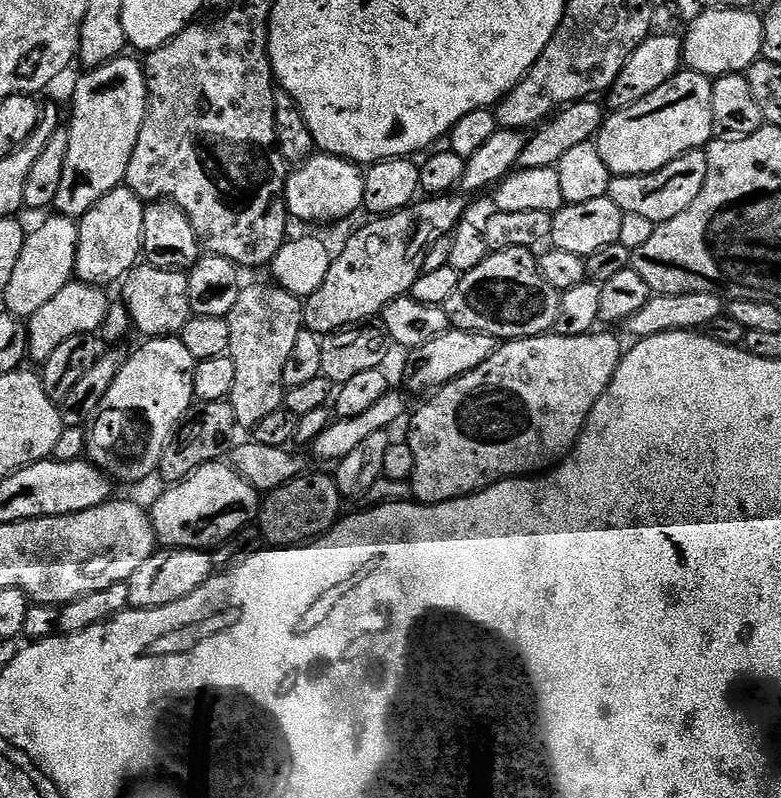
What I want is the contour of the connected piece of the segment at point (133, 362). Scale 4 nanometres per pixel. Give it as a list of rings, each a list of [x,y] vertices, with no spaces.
[[[176,336],[148,338],[121,364],[106,390],[99,411],[86,428],[84,451],[89,464],[124,484],[136,484],[160,467],[164,447],[194,403],[194,370],[198,361]]]

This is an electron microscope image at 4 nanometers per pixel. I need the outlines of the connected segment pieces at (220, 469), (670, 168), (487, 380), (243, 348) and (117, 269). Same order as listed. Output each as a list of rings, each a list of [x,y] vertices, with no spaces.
[[[217,462],[207,464],[190,473],[185,480],[163,489],[164,493],[157,498],[150,508],[151,532],[165,549],[198,548],[212,550],[232,539],[237,532],[245,531],[249,527],[248,519],[253,519],[262,500],[255,488],[245,483],[227,463]]]
[[[704,150],[688,152],[674,162],[670,162],[662,170],[651,172],[645,176],[613,176],[608,184],[608,197],[625,214],[638,214],[638,218],[646,218],[650,223],[664,224],[670,218],[678,218],[702,194],[702,186],[706,186],[708,173],[708,153]]]
[[[593,331],[586,336],[558,336],[555,334],[545,334],[542,336],[527,336],[521,340],[510,340],[501,343],[496,352],[489,360],[482,362],[472,372],[460,376],[457,380],[452,380],[439,389],[417,413],[414,412],[409,430],[407,445],[414,454],[412,463],[412,478],[410,487],[414,494],[413,499],[421,504],[444,504],[446,501],[456,500],[458,497],[470,496],[475,492],[488,488],[490,485],[498,483],[504,479],[519,479],[529,476],[536,476],[561,463],[565,456],[576,446],[576,441],[580,438],[580,433],[584,430],[584,424],[588,416],[594,410],[598,398],[610,386],[610,382],[616,373],[616,367],[622,359],[622,347],[608,332]]]
[[[279,286],[272,288],[248,288],[241,291],[238,302],[234,302],[234,310],[226,317],[230,326],[230,346],[227,355],[234,362],[234,386],[230,403],[234,410],[234,418],[241,429],[255,429],[270,414],[281,407],[280,392],[284,388],[282,382],[282,366],[286,366],[286,358],[290,358],[290,350],[294,350],[294,342],[304,328],[304,310],[301,301],[291,296]]]
[[[127,186],[110,190],[91,210],[79,217],[80,241],[76,247],[77,281],[109,286],[123,281],[124,277],[137,267],[142,256],[142,222],[146,204],[133,194]]]

